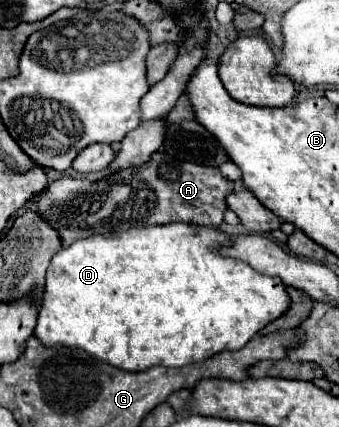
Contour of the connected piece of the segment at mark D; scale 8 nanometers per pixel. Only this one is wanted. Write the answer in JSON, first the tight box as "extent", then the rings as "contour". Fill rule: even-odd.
{"extent":[35,223,289,371],"contour":[[[169,223],[169,225],[153,225],[153,227],[135,227],[129,231],[111,231],[111,233],[97,233],[87,239],[77,239],[69,247],[63,247],[59,253],[55,253],[49,269],[47,269],[47,283],[43,293],[43,303],[37,317],[35,337],[43,345],[69,345],[73,349],[85,349],[85,353],[97,357],[99,361],[105,361],[109,365],[115,365],[123,371],[143,371],[153,365],[165,365],[165,367],[179,367],[189,365],[193,361],[205,361],[207,357],[225,351],[225,349],[241,349],[255,333],[259,333],[269,321],[283,315],[289,307],[289,295],[285,293],[285,285],[279,277],[267,277],[251,269],[243,261],[235,261],[231,257],[221,257],[213,247],[219,241],[219,235],[223,235],[219,229],[213,227],[199,227],[189,223]]]}

